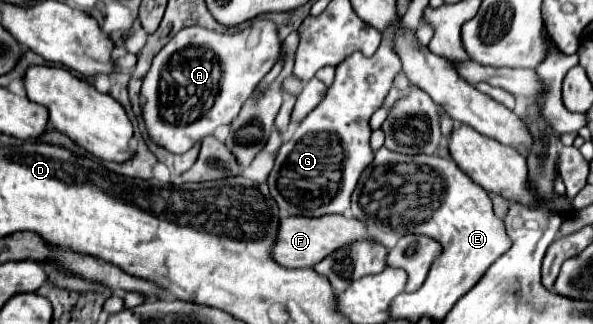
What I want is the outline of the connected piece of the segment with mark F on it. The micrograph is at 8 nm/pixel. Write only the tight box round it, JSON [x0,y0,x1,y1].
[273,214,369,268]

